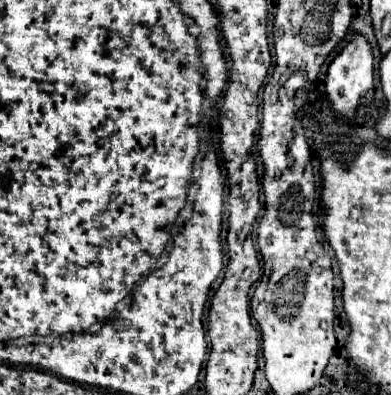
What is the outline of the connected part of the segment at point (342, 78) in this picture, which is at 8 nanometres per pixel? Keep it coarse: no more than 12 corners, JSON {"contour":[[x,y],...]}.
{"contour":[[355,33],[327,69],[331,107],[355,117],[373,87],[373,51]]}

